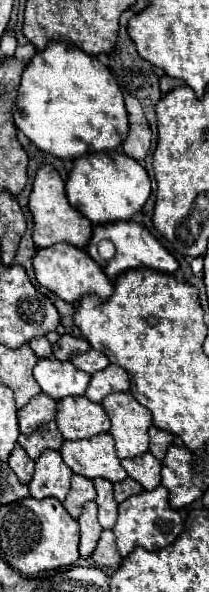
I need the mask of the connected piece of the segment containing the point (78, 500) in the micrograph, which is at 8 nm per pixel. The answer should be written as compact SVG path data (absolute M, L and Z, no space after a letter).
M73 476L71 480L71 490L63 502L63 508L73 516L77 518L81 514L81 506L83 502L87 500L95 500L95 488L93 488L93 482L87 480L85 476Z

